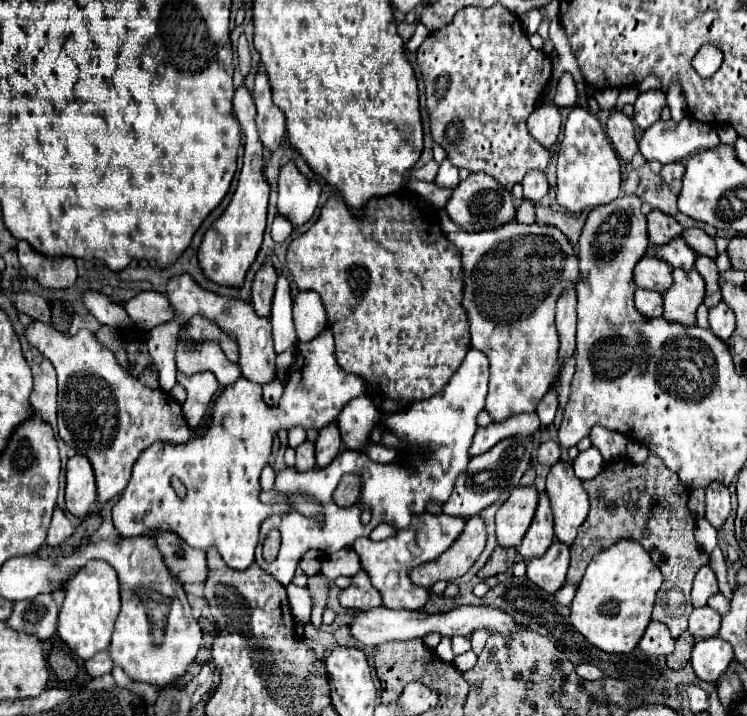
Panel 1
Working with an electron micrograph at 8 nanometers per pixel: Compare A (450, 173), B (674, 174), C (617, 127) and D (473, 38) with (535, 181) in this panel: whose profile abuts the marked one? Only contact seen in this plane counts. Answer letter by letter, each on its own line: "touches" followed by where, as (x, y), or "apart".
A: apart
B: apart
C: apart
D: touches (531, 171)

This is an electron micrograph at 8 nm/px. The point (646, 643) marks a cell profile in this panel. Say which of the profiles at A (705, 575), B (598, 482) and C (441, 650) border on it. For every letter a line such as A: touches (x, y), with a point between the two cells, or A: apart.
A: apart
B: touches (665, 626)
C: apart

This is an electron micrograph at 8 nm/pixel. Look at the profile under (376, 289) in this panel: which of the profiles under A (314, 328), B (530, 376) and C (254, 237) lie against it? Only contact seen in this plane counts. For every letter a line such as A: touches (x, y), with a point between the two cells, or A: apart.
A: touches (321, 302)
B: touches (463, 289)
C: apart

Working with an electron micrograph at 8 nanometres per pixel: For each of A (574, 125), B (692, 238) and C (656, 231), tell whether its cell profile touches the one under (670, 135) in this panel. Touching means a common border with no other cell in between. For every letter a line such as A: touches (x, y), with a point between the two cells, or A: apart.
A: apart
B: apart
C: apart

